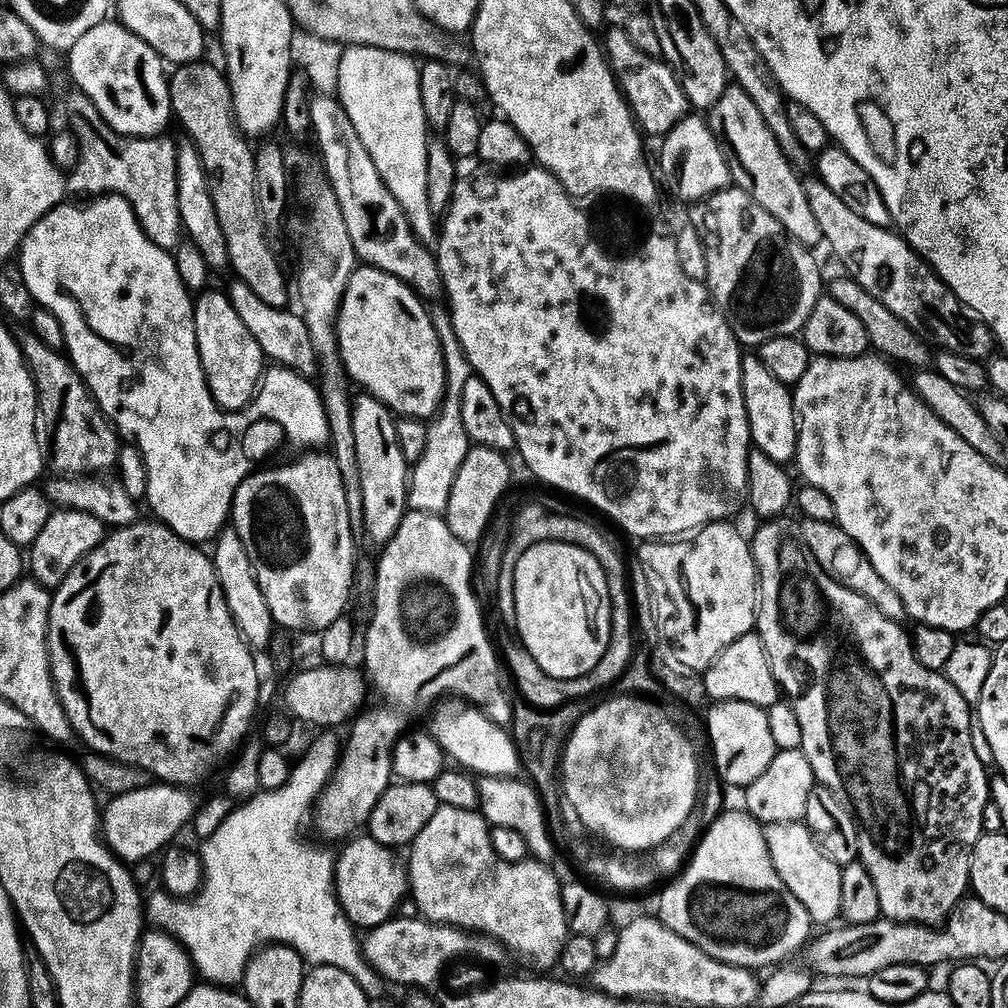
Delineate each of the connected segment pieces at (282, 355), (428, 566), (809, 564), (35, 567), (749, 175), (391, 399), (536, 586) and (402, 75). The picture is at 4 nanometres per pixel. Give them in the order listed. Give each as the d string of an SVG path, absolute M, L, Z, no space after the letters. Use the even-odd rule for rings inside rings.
M235 278L229 279L229 281L228 288L226 287L228 301L234 306L238 318L242 318L246 330L250 330L250 334L254 334L254 342L258 342L265 357L273 365L288 368L291 372L297 372L299 376L315 377L317 375L317 357L301 313L296 310L292 312L291 307L270 306L266 302L262 302L262 298L258 298L258 294L254 294L254 290L250 290L250 286L246 286L246 282Z
M408 510L381 552L384 553L380 561L374 564L372 617L368 620L368 629L362 632L362 668L374 692L380 695L380 704L365 707L351 721L348 740L346 736L340 749L340 761L316 797L314 816L316 812L316 828L320 831L321 841L343 841L357 831L356 824L367 825L368 815L374 810L378 798L382 798L388 785L393 783L392 747L396 740L404 735L411 720L418 719L424 711L425 715L441 698L463 698L476 705L494 723L505 726L512 723L513 701L508 700L507 694L500 689L502 668L498 663L498 652L488 641L488 632L480 617L480 604L472 593L474 566L472 570L469 545L454 538L443 515Z
M768 518L756 528L756 533L750 536L752 546L752 557L756 563L756 578L758 581L758 603L756 605L756 622L755 631L758 633L762 646L768 655L768 661L772 667L772 673L776 679L779 691L786 695L787 703L791 704L794 714L798 714L798 726L802 726L802 742L800 743L800 751L803 752L806 762L810 762L810 770L814 777L815 783L819 787L830 790L830 794L834 794L834 798L838 798L838 802L847 804L849 812L852 813L852 819L856 822L856 833L858 834L858 850L860 855L858 859L866 866L866 870L870 872L870 878L874 878L874 890L878 890L878 906L880 907L880 915L885 920L897 920L898 922L910 922L911 924L930 924L939 926L944 923L944 919L954 910L954 906L958 901L963 900L969 891L970 885L968 875L970 874L970 858L974 850L974 842L978 842L981 832L984 831L982 826L982 810L990 803L990 772L989 769L978 758L978 754L974 754L974 746L972 745L972 729L974 727L974 712L966 702L966 698L962 698L962 694L958 694L958 690L949 682L943 671L935 672L926 666L922 666L918 662L918 658L912 649L912 638L907 631L903 632L901 621L886 618L886 614L882 614L882 610L878 610L866 598L862 598L862 594L858 594L854 590L850 590L846 586L842 586L838 582L834 582L834 578L830 578L820 569L818 562L814 562L814 558L804 548L804 544L800 541L798 528L795 523L791 524L788 518Z
M57 507L46 518L46 526L42 526L38 538L34 538L34 542L26 549L26 568L31 579L37 580L49 590L56 589L74 565L90 550L94 550L105 535L106 525L94 518L94 514Z
M735 82L729 83L722 98L718 98L718 102L714 102L714 106L707 109L706 119L714 138L724 151L731 183L750 194L750 198L754 198L754 202L758 202L762 210L773 216L797 243L805 246L816 243L819 245L822 237L818 230L818 221L814 214L810 214L810 202L806 202L804 180L784 157L775 135L766 126L761 111L746 90Z
M356 266L346 282L345 292L342 294L340 308L336 316L336 334L337 346L340 351L341 362L344 364L344 370L347 378L353 385L361 384L363 391L369 396L378 398L387 408L391 408L397 417L413 416L419 420L427 421L435 416L440 409L440 398L444 395L444 359L440 349L440 339L432 325L432 317L429 309L424 309L425 301L417 296L408 285L403 284L394 274L386 274L386 270L378 270L367 266Z
M562 541L530 546L514 566L512 597L519 643L546 674L574 679L599 664L610 641L611 602L603 570L590 553Z
M353 44L341 54L335 95L346 114L350 114L362 146L374 158L382 182L402 206L410 230L418 239L432 242L438 235L438 220L432 215L430 202L426 202L430 129L418 90L419 73L420 64L409 53Z

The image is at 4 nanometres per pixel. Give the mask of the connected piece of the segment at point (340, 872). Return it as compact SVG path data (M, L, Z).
M367 834L353 835L344 846L340 856L338 852L334 860L336 898L340 902L340 909L360 930L373 928L392 919L409 891L405 865L396 861L397 853L393 849L379 844Z

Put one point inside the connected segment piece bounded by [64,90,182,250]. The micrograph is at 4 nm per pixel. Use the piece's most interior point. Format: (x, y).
(142, 169)

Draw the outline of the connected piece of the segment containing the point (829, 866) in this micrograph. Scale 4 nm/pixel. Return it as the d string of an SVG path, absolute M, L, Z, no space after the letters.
M801 821L765 824L763 830L770 862L774 866L774 870L778 870L778 878L782 878L786 890L790 890L790 894L794 894L794 898L798 898L798 902L802 902L802 906L808 917L811 918L813 925L831 925L840 915L840 903L842 902L841 865L833 862L820 849L820 845L812 837L808 825Z

